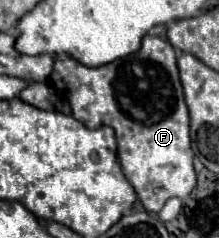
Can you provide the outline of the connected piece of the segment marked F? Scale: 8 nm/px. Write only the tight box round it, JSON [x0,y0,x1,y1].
[50,35,196,213]

